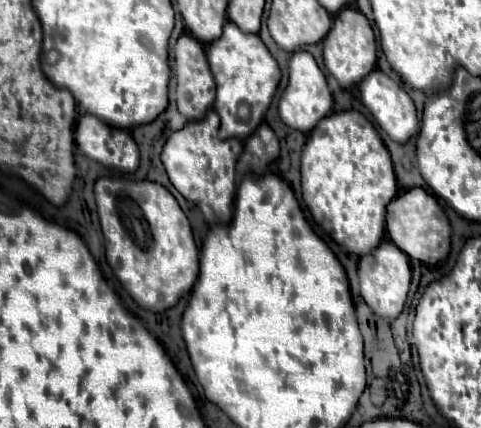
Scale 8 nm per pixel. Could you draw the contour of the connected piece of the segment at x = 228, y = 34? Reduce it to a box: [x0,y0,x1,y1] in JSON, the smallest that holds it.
[206,21,280,139]

